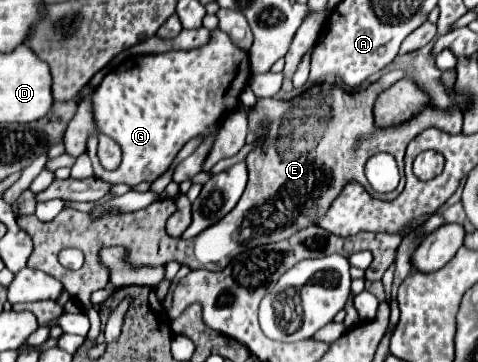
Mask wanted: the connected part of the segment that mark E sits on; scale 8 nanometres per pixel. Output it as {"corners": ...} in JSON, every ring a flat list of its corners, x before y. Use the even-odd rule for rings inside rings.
{"corners":[[392,70,364,90,350,92,336,84,318,84,288,102,260,98,256,108,248,116,248,130,256,134,256,146,246,156,250,174,248,186,236,208,196,238,178,240,166,234,164,224,168,216,176,211,174,200,156,200,154,204,138,212,104,216,98,220,92,220,88,214,78,210,62,210,52,222,40,222,36,216,24,216,18,218,18,226,26,230,34,242,34,252,28,260,28,266,54,276,64,284,74,300,80,300,84,306,88,306,88,318,92,322,88,338,94,342,100,332,100,318,90,304,90,294,108,284,108,272,102,270,102,264,98,264,96,256,100,248,126,246,130,258,128,262,134,266,164,266,170,260,178,260,192,270,222,270,234,256,244,250,286,240,294,232,312,226,314,220,330,208,332,200,340,194,342,186,348,180,362,182,362,186,375,198,394,200,406,184,404,156,408,142,428,126,436,126,448,134,460,134,462,130,462,114,458,110,444,112,440,108,424,108,418,116,414,116,410,122,402,123,398,128,378,130,372,118,374,100,400,76,404,76,402,70],[322,86,324,92,314,92],[376,152,392,154,400,166,398,188,384,195,375,192,364,176,364,164],[64,248,80,248,84,252,86,260,78,272,66,270,58,262,58,254]]}

